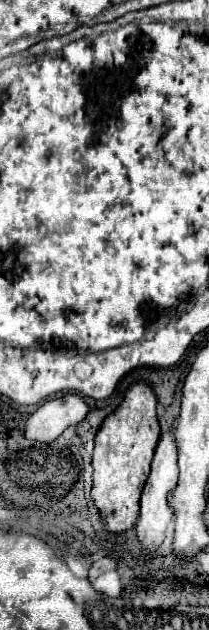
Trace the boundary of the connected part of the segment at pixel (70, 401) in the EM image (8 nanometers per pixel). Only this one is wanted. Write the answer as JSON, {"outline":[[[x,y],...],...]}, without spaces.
{"outline":[[[66,393],[62,397],[50,399],[40,405],[26,419],[24,435],[32,441],[50,443],[62,435],[62,431],[70,425],[78,425],[88,413],[88,405],[76,393]]]}

